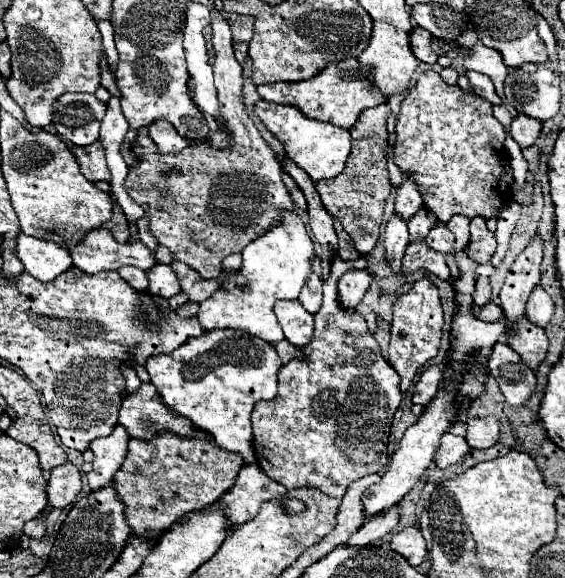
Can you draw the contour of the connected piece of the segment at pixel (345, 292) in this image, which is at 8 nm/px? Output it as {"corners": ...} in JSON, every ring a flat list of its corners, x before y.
{"corners":[[360,269,360,271,346,271,338,281,338,303,346,311,354,311,356,305,362,301,364,293,368,291,372,283,372,277]]}

